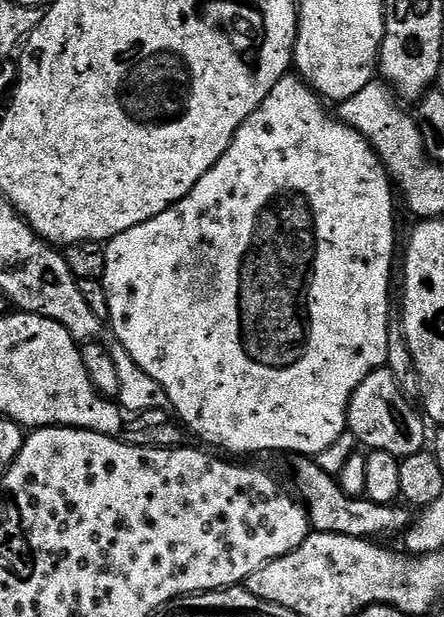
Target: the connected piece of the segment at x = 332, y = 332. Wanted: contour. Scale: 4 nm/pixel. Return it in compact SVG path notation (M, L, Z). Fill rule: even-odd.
M296 75L282 78L274 87L274 91L270 91L270 95L266 95L264 102L244 120L240 130L232 136L230 147L222 155L222 159L218 159L218 163L214 163L214 167L210 171L206 171L206 175L202 175L202 179L198 179L196 186L182 200L176 202L175 205L171 205L166 211L162 211L162 215L158 215L146 223L138 223L138 227L130 227L130 231L122 231L104 245L106 267L104 268L102 286L104 285L104 297L108 300L108 317L112 320L112 333L116 336L115 340L122 347L126 347L130 359L134 359L134 363L138 363L138 367L142 367L142 371L146 371L146 375L150 375L150 379L157 381L162 387L162 391L166 391L168 404L174 410L174 413L176 409L177 415L181 417L179 420L182 422L183 428L187 432L189 429L194 436L201 437L205 441L205 443L203 442L205 446L217 445L218 448L229 449L232 453L260 452L320 455L316 453L326 452L340 436L345 436L348 428L348 404L354 395L354 391L362 383L362 379L366 379L366 375L370 375L376 369L385 368L388 364L388 352L386 351L386 335L388 334L388 319L390 316L388 288L392 285L392 260L395 257L397 260L398 257L398 249L396 253L396 209L392 206L392 189L394 193L394 185L389 178L388 170L384 168L384 164L380 161L380 156L372 150L368 140L357 129L350 128L349 125L344 124L333 114L332 118L328 114L327 107L329 108L320 94L307 81Z

